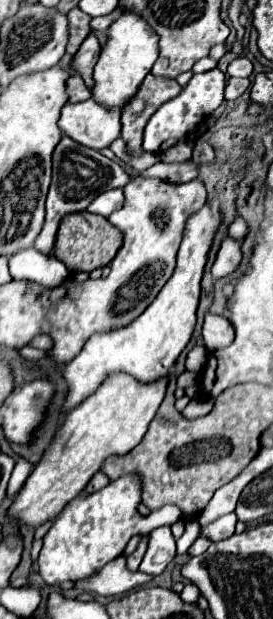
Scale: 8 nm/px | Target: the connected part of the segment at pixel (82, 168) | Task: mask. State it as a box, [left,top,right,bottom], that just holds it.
[35,136,133,254]

